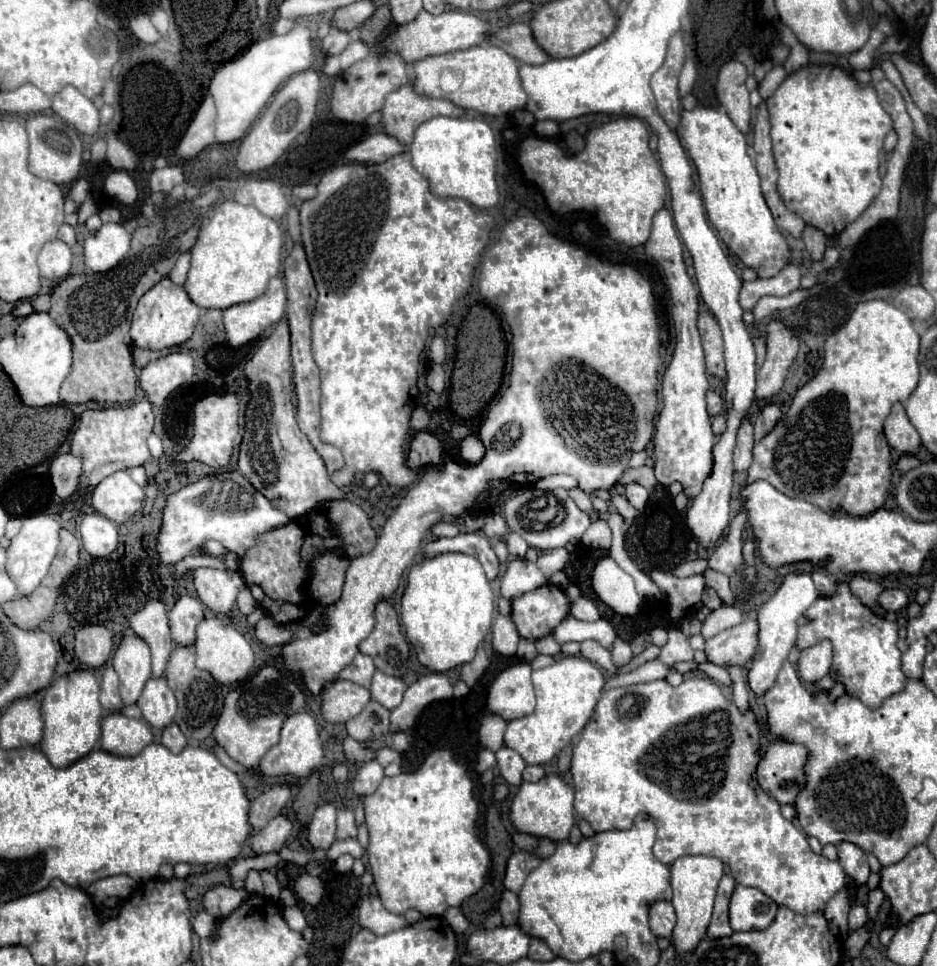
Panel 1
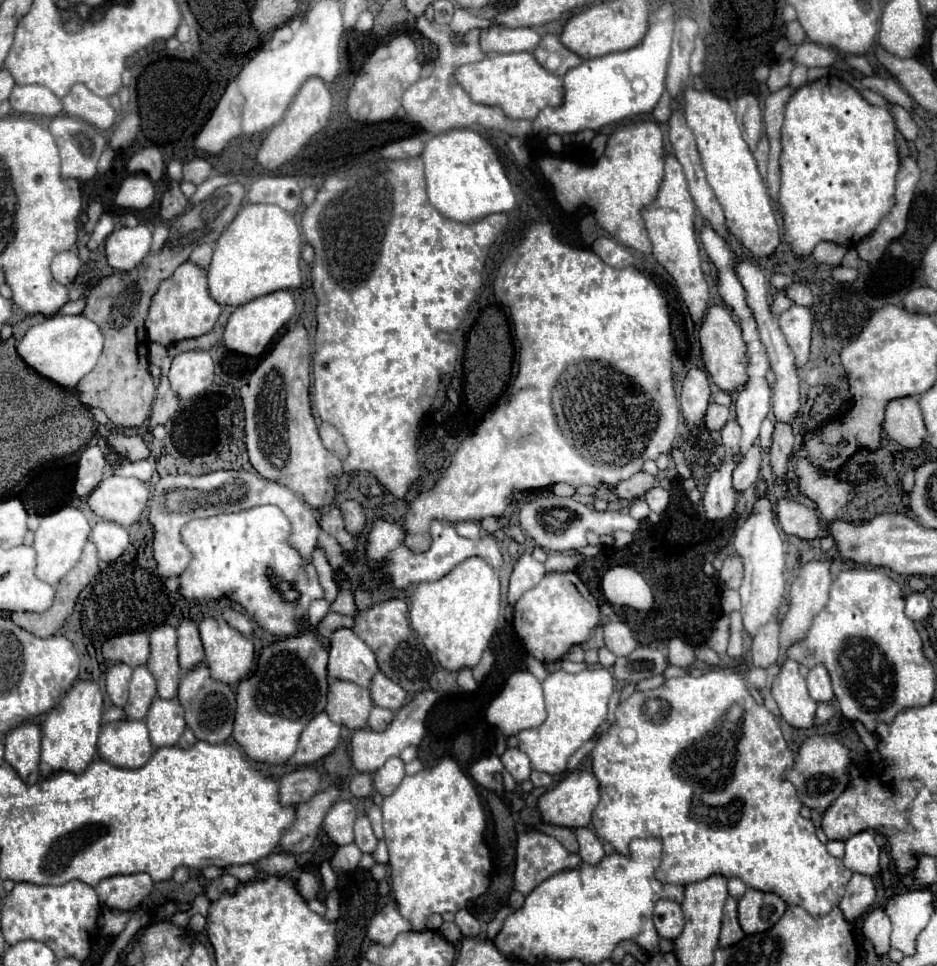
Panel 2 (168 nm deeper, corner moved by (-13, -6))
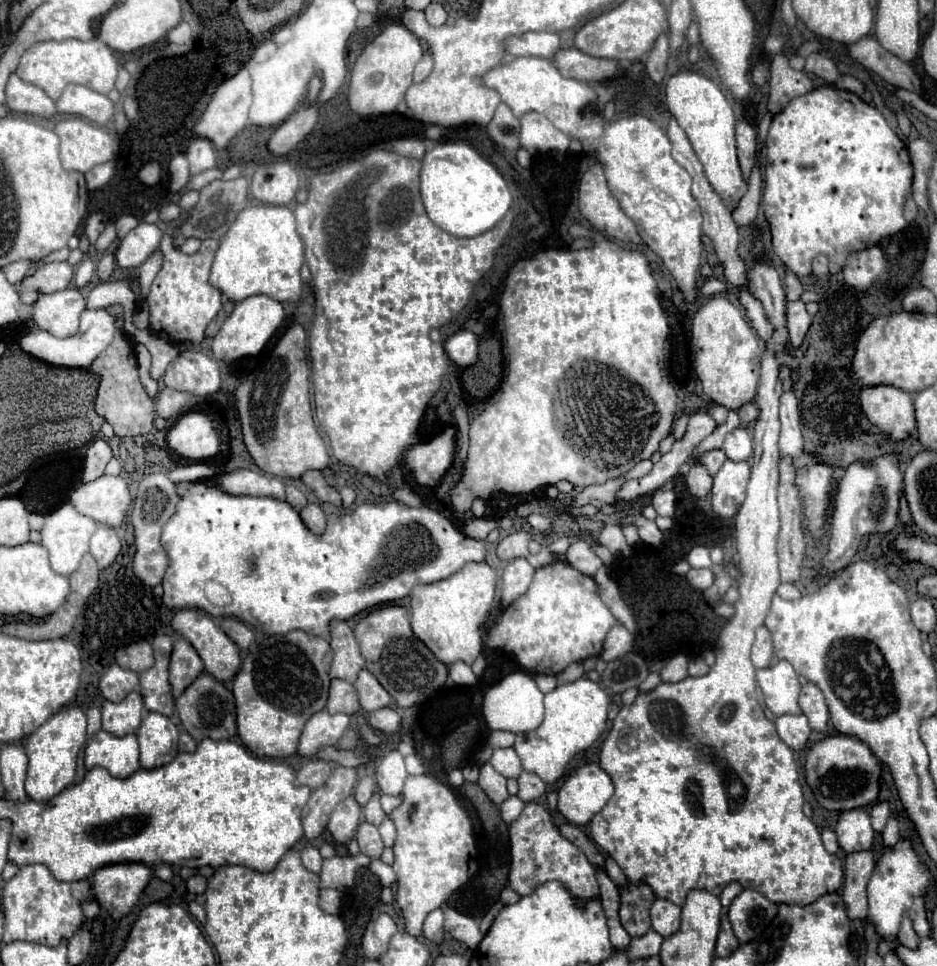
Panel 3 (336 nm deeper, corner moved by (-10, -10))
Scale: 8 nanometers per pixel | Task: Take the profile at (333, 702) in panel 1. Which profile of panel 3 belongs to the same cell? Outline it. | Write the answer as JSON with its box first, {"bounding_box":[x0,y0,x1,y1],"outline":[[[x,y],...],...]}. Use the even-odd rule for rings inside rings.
{"bounding_box":[327,679,361,715],"outline":[[[333,679],[331,689],[329,689],[327,711],[357,715],[359,709],[361,709],[361,703],[359,703],[359,695],[357,695],[355,687],[343,679]]]}

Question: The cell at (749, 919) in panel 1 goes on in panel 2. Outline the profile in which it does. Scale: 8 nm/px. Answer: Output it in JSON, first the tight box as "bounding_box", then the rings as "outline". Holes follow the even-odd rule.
{"bounding_box":[738,889,786,933],"outline":[[[748,889],[738,901],[738,919],[744,933],[760,933],[774,927],[784,915],[786,903],[776,893]]]}

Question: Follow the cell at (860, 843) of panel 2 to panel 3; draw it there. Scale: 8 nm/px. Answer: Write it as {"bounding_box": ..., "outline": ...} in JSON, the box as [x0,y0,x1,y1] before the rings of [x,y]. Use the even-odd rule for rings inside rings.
{"bounding_box":[835,809,875,853],"outline":[[[853,809],[853,811],[841,813],[835,833],[839,839],[839,847],[845,853],[869,851],[873,847],[875,833],[871,829],[869,815],[863,809]]]}

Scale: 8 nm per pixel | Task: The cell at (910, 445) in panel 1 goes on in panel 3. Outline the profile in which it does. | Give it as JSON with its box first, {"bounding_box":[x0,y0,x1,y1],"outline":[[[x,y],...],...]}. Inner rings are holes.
{"bounding_box":[861,387,917,441],"outline":[[[863,387],[861,407],[867,419],[895,441],[903,441],[917,431],[913,397],[897,387]]]}

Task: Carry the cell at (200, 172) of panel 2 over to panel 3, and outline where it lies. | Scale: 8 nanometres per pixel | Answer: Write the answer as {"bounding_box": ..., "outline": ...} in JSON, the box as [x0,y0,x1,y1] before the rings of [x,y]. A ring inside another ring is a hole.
{"bounding_box":[187,139,215,175],"outline":[[[193,139],[187,149],[187,161],[191,175],[207,171],[215,167],[215,149],[209,139]]]}

